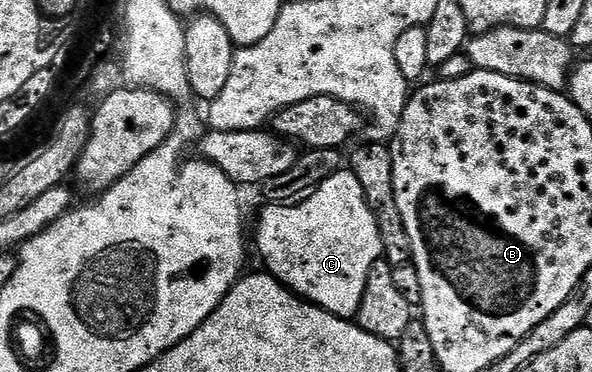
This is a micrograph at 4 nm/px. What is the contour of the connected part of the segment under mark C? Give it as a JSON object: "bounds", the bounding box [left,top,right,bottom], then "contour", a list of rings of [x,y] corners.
{"bounds":[256,171,384,318],"contour":[[[341,171],[330,175],[330,179],[308,197],[295,203],[268,203],[263,207],[256,221],[256,249],[264,260],[263,268],[308,304],[336,317],[355,318],[362,303],[362,291],[366,291],[370,267],[381,260],[384,251],[378,223],[366,203],[362,183],[358,183],[352,172]]]}

